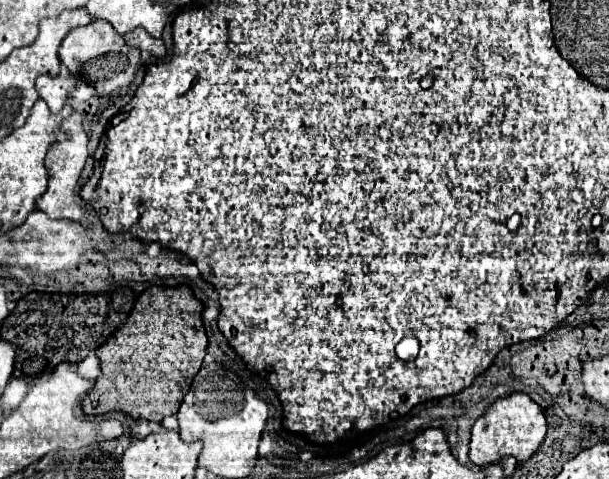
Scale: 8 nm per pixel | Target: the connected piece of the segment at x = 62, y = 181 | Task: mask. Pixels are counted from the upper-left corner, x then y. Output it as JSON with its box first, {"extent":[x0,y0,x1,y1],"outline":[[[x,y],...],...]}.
{"extent":[36,113,88,221],"outline":[[[72,113],[70,117],[64,119],[62,127],[58,129],[58,139],[48,149],[48,155],[46,155],[46,161],[44,161],[44,165],[48,169],[48,175],[50,175],[50,183],[48,183],[46,193],[36,201],[36,207],[52,219],[78,221],[82,217],[82,207],[80,207],[76,191],[74,191],[76,185],[78,185],[78,179],[80,179],[80,171],[82,171],[82,167],[86,163],[86,157],[88,157],[88,151],[86,151],[88,135],[82,127],[82,119],[84,117],[80,113]]]}

